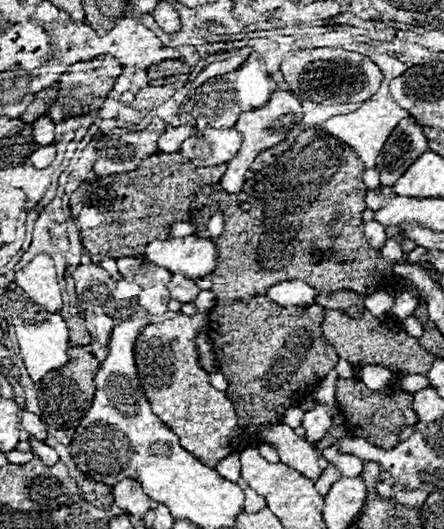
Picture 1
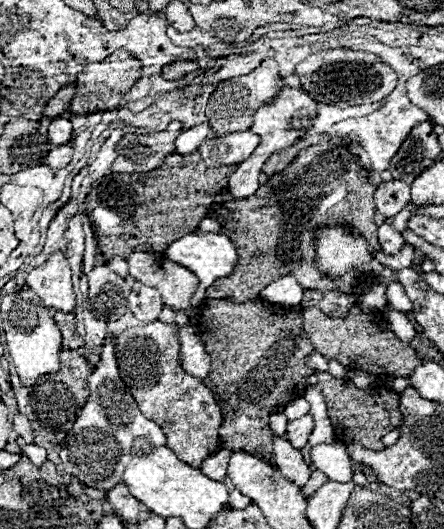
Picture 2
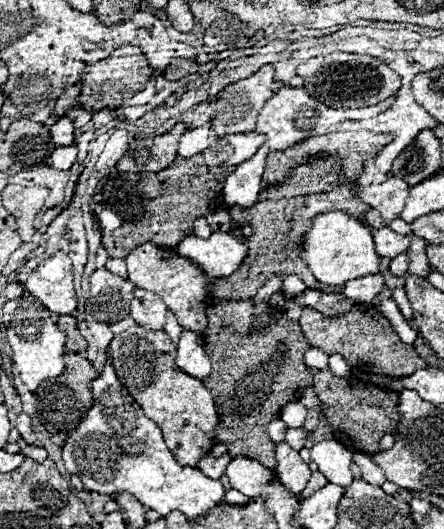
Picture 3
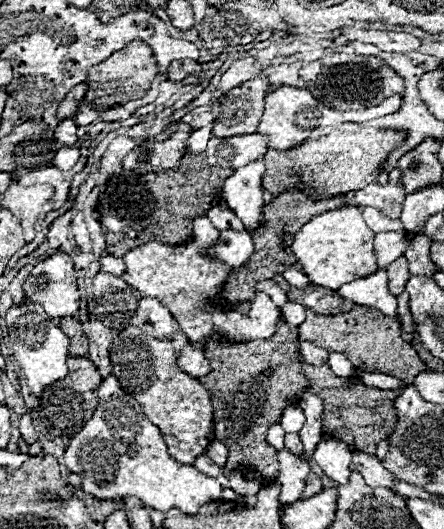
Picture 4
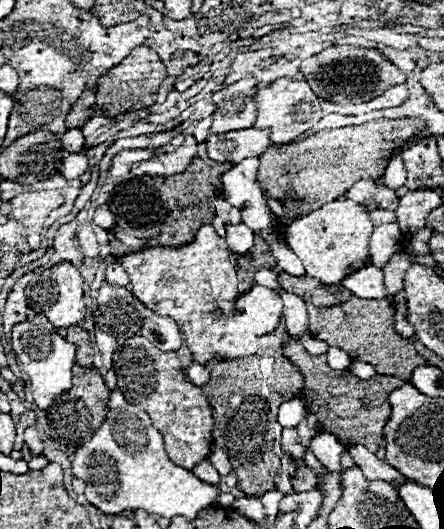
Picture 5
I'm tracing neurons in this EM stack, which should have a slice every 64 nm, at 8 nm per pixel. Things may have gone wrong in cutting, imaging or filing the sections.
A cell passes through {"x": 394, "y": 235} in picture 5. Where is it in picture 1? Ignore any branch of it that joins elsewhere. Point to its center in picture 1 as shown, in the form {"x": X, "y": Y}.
{"x": 376, "y": 234}

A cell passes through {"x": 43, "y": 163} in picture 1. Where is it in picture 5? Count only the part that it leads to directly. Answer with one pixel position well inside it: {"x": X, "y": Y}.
{"x": 75, "y": 166}

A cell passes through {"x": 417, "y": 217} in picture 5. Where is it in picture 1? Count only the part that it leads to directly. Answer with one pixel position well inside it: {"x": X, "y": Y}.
{"x": 431, "y": 177}

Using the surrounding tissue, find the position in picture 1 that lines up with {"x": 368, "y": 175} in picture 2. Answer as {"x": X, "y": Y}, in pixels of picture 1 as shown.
{"x": 356, "y": 176}

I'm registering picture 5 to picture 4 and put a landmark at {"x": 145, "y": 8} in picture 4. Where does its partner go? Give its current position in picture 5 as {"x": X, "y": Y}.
{"x": 142, "y": 0}

